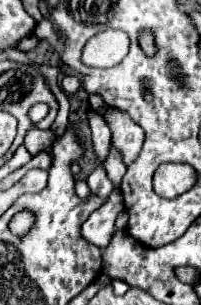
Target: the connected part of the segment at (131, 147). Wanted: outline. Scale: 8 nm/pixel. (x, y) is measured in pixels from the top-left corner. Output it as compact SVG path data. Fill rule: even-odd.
M109 107L105 111L105 121L113 133L113 145L119 145L119 151L123 151L123 161L129 165L141 151L145 139L143 129L125 111L119 111L115 107Z

